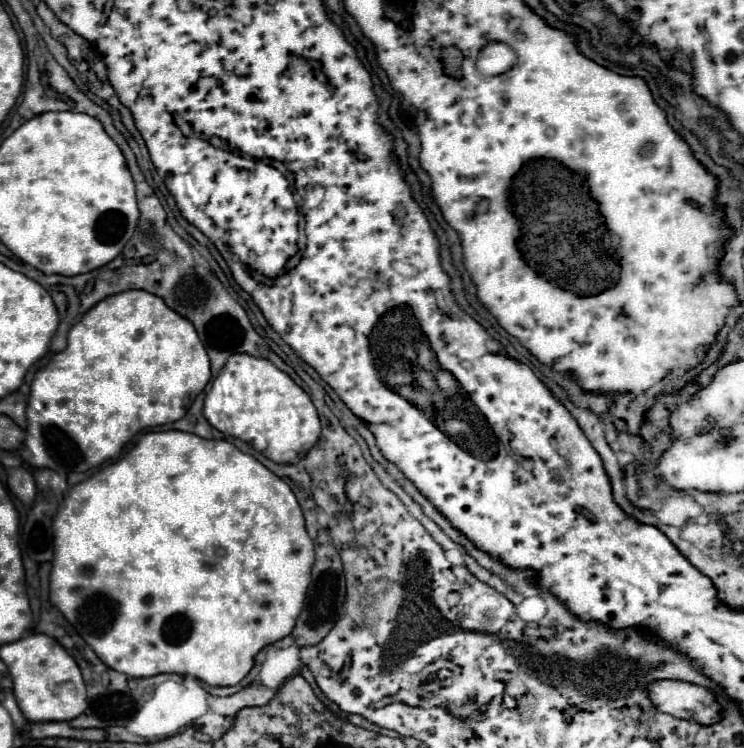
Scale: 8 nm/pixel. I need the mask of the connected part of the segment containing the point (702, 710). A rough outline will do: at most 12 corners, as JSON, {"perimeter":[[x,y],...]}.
{"perimeter":[[655,680],[647,694],[659,712],[699,724],[719,720],[701,686]]}

